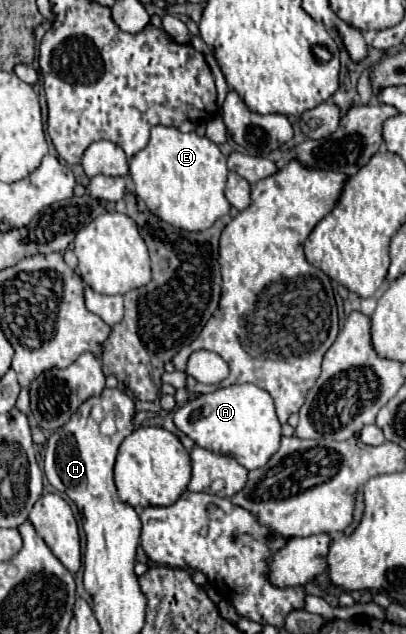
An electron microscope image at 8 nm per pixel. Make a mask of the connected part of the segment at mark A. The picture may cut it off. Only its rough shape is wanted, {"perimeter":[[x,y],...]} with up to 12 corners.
{"perimeter":[[254,384],[196,396],[174,424],[246,470],[280,446],[274,400]]}

